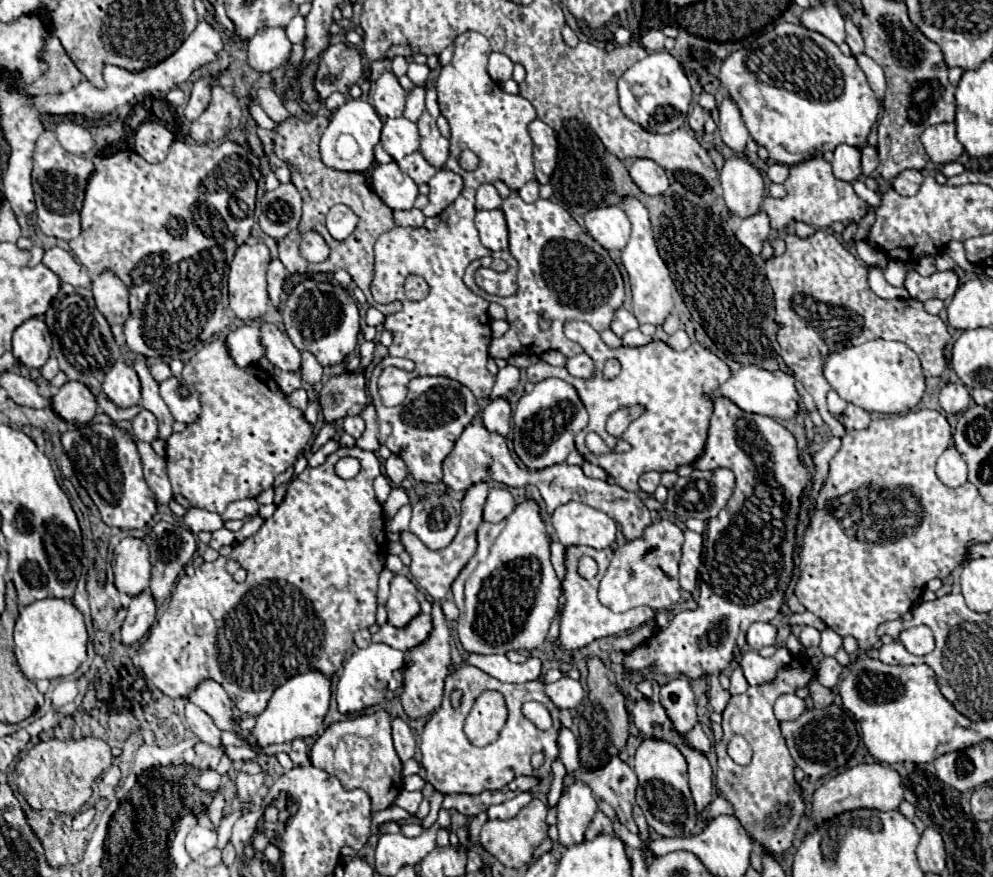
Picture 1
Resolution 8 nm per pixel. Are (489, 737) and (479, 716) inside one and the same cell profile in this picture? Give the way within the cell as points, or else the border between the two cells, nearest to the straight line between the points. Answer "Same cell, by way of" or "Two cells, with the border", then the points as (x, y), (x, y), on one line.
Same cell, by way of (477, 730)

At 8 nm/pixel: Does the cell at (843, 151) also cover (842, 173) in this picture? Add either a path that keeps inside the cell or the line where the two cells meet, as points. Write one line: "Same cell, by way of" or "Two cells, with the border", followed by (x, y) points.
Same cell, by way of (840, 163)

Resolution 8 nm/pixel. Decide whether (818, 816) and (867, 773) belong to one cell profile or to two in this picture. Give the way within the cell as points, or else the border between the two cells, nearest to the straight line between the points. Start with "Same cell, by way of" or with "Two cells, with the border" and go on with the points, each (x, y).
Same cell, by way of (836, 796), (845, 792), (850, 784)

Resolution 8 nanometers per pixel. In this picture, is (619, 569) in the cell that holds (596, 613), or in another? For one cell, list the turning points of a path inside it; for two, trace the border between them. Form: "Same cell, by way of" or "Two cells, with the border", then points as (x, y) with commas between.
Two cells, with the border (613, 551), (612, 561), (604, 577), (600, 580), (597, 593), (599, 601), (617, 613), (624, 613), (638, 606), (649, 606), (652, 610), (657, 611)

